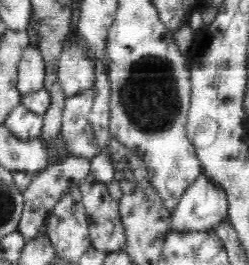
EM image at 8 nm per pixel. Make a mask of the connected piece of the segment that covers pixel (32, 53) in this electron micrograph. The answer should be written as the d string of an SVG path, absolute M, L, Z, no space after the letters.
M28 46L17 68L16 86L23 96L45 88L45 62L39 48Z

